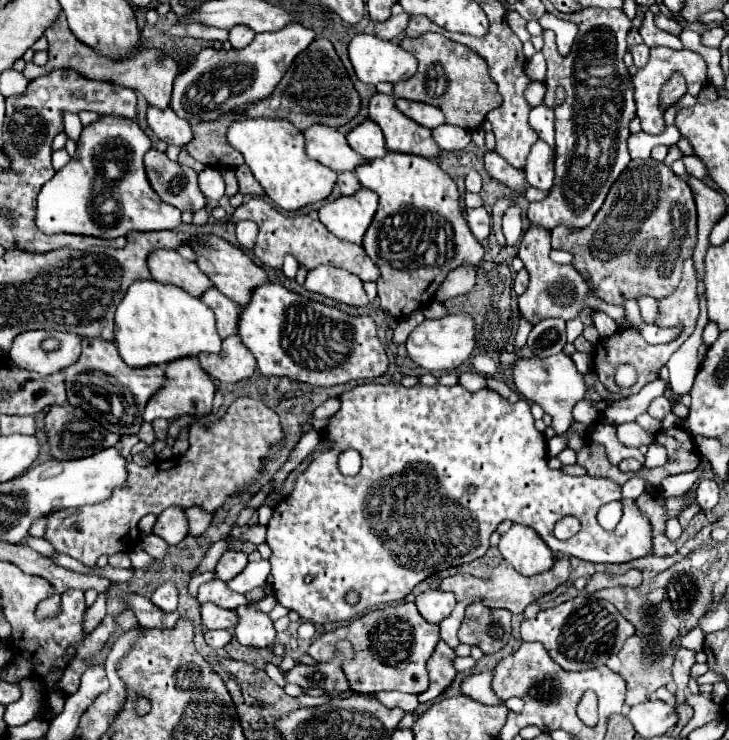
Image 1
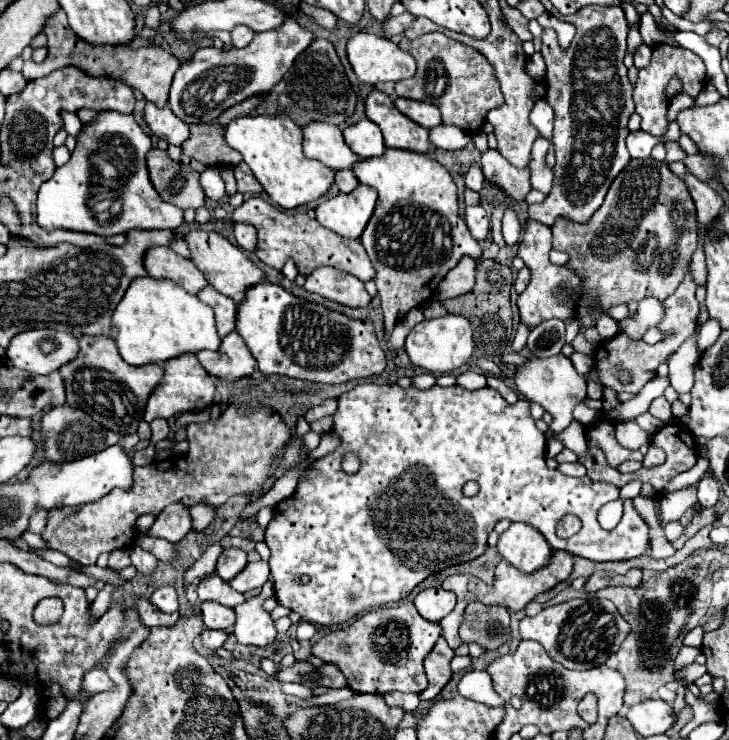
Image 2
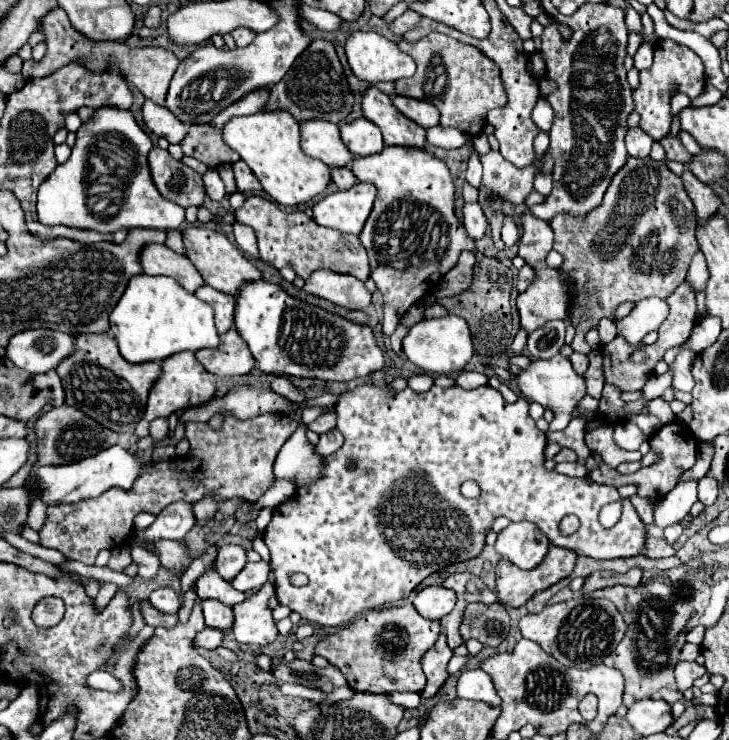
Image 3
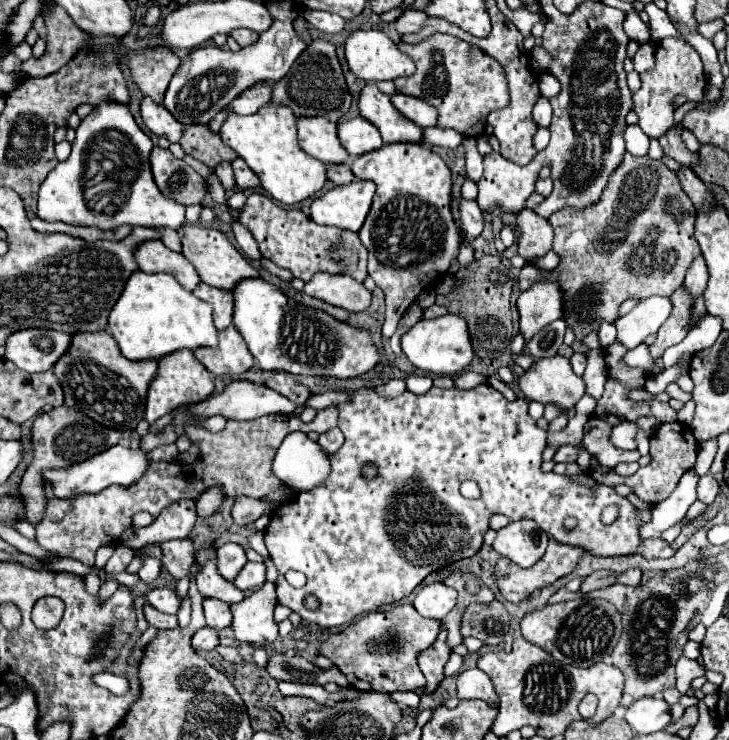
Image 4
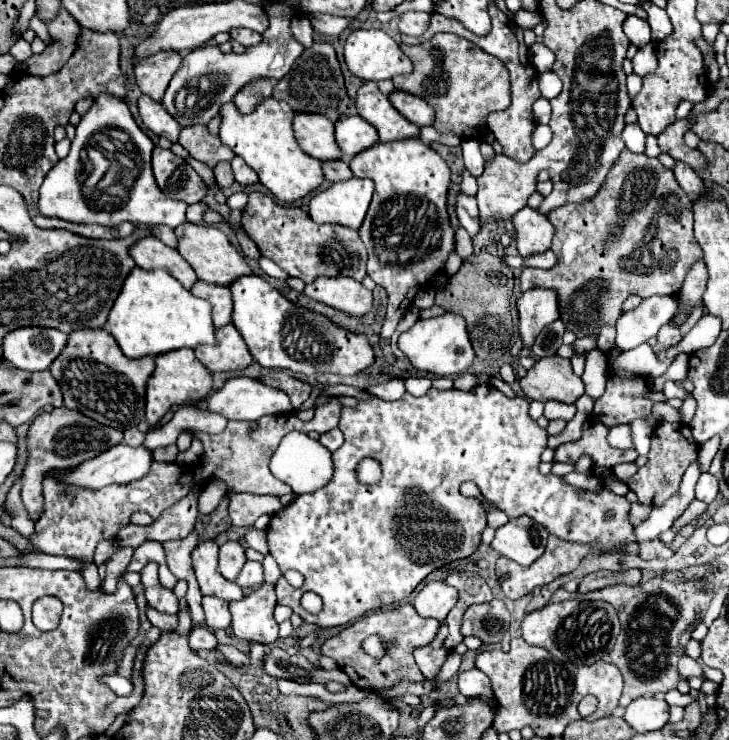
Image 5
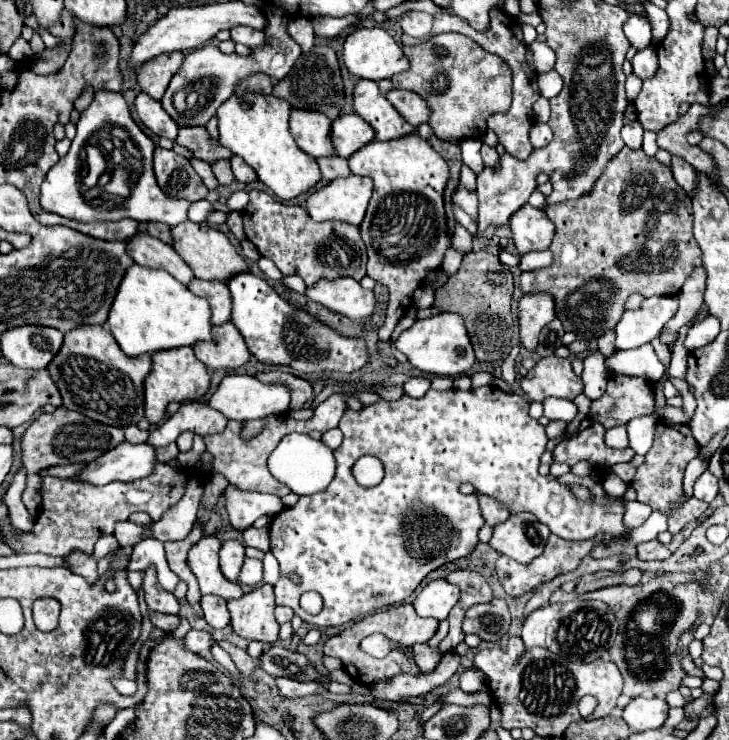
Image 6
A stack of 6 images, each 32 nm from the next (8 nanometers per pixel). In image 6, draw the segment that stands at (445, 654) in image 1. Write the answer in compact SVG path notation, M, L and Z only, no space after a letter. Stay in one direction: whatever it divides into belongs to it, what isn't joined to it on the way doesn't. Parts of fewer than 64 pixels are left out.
M442 620L438 632L434 634L434 638L432 638L430 642L426 642L424 646L422 646L422 644L416 644L416 646L414 646L414 660L416 660L418 668L420 668L424 674L434 672L434 668L440 664L442 652L440 652L440 648L438 648L438 644L440 644L440 640L442 640L446 634L448 634L448 620Z

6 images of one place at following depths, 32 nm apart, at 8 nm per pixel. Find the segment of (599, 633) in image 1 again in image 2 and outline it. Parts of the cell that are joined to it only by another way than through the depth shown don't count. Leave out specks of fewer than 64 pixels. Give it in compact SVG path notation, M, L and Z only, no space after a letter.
M574 598L550 608L544 608L534 618L524 618L520 622L520 636L524 640L536 640L568 670L588 670L600 666L614 654L630 632L630 624L620 616L610 600L598 598Z

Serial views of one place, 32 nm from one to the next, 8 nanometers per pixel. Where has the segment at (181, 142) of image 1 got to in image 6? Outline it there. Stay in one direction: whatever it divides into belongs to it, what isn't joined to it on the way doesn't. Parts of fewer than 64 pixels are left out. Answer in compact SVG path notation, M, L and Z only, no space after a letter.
M138 94L136 98L136 112L140 120L156 134L156 136L166 136L170 140L176 140L178 136L178 124L166 114L162 104L146 94Z

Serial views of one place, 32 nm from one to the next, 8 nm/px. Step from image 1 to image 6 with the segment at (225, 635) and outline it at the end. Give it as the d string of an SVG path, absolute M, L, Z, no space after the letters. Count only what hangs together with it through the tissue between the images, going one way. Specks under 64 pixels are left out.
M190 630L184 640L186 640L186 648L192 650L192 652L196 652L196 654L198 654L200 650L210 648L210 646L214 644L212 634L206 632L206 630Z

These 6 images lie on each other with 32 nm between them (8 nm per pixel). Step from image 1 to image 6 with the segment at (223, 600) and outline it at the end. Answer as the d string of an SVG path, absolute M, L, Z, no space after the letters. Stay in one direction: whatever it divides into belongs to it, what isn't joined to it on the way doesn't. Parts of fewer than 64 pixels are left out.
M208 536L208 538L202 538L198 544L194 544L188 552L188 564L198 578L200 592L202 594L216 594L224 600L240 598L244 594L242 588L236 582L226 580L220 572L218 550L220 550L218 538Z

